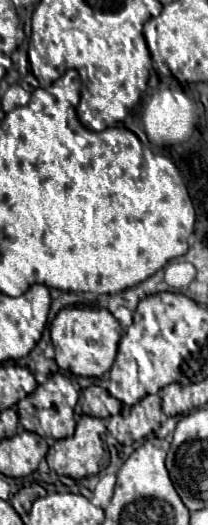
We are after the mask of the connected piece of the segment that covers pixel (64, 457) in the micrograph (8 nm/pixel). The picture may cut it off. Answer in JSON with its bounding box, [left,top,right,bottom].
[47,415,105,479]

